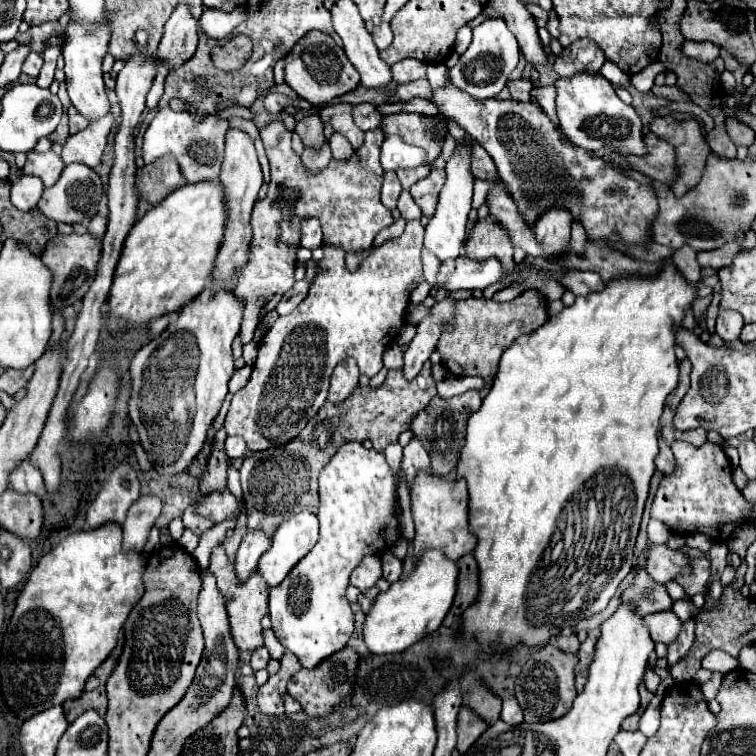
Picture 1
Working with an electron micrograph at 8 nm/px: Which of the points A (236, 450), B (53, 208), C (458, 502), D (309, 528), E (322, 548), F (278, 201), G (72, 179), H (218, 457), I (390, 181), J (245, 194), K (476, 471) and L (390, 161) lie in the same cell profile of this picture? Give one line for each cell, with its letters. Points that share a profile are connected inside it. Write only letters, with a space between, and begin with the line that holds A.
A
B G
C
D
E
F
H
I
J
K
L

